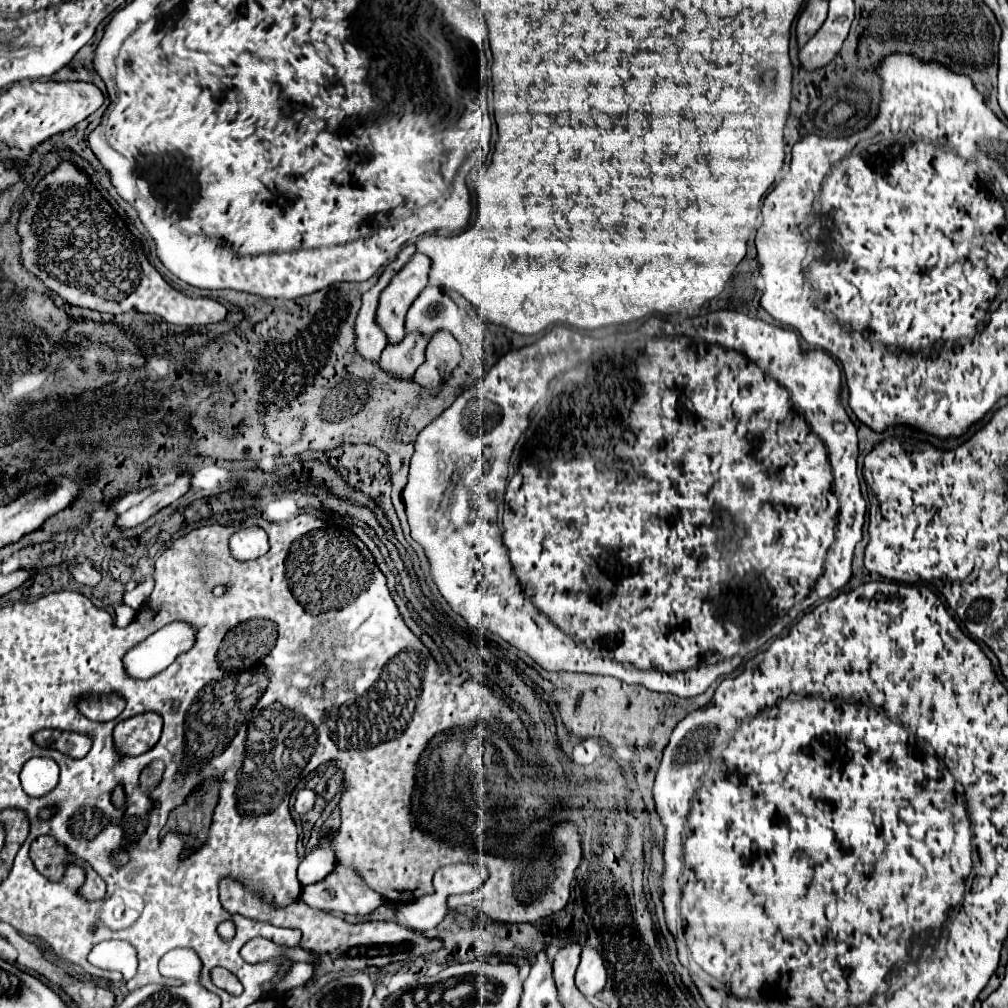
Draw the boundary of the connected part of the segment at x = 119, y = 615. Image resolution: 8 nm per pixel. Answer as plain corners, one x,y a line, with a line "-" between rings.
127,605
115,607
115,625
117,625
117,627
129,625
133,619
135,619
135,611
133,611
131,607
127,607

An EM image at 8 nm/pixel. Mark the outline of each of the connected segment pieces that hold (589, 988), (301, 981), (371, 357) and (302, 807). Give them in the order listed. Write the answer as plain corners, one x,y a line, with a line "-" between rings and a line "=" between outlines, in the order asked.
583,947
581,961
575,973
577,989
583,995
591,997
591,995
597,995
605,987
605,981
607,981
607,969
601,955
591,947
=
293,963
291,969
275,986
274,991
279,994
285,994
287,993
286,991
305,985
307,979
311,979
311,975
313,975
313,965
309,965
309,963
=
407,245
399,251
399,255
395,257
395,261
391,261
385,271
381,273
379,281
367,291
363,293
361,299
361,309
357,313
355,319
355,353
371,363
379,361
383,349
387,347
385,335
381,333
381,329
377,329
377,323
373,321
375,317
375,307
379,301
379,293
389,285
389,281
393,279
393,275
411,259
411,255
415,253
415,245
=
301,789
301,791
297,793
297,799
295,799
295,811
297,811
299,815
307,813
307,811
313,807
315,797
317,797
315,791
311,791
311,789

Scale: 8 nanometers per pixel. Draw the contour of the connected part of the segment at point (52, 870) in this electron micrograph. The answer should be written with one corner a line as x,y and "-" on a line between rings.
53,837
35,839
29,849
29,857
37,867
37,871
47,879
55,879
55,881
63,877
63,865
65,865
63,855
65,855
65,847
57,843

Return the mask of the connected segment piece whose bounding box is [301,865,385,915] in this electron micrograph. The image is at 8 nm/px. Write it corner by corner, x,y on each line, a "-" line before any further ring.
335,867
335,871
319,883
305,885
301,891
303,901
309,907
317,907
321,911
339,911
349,915
367,915
383,905
383,897
369,889
357,873
349,873
349,869

